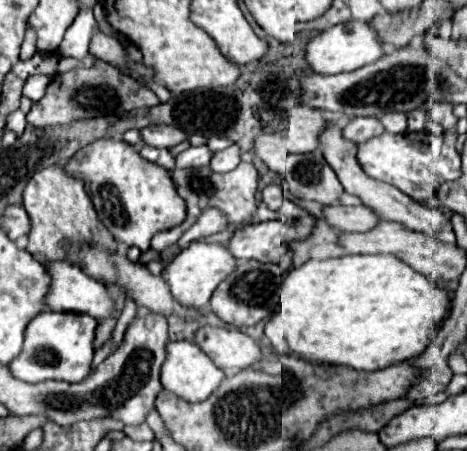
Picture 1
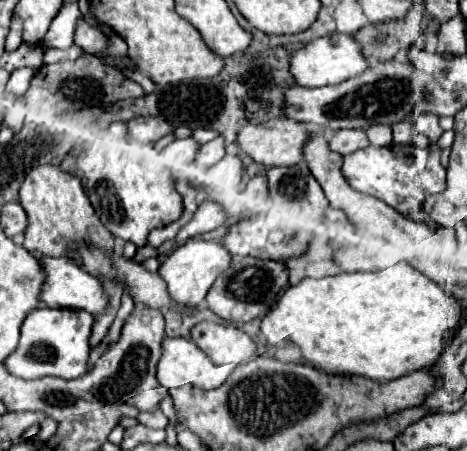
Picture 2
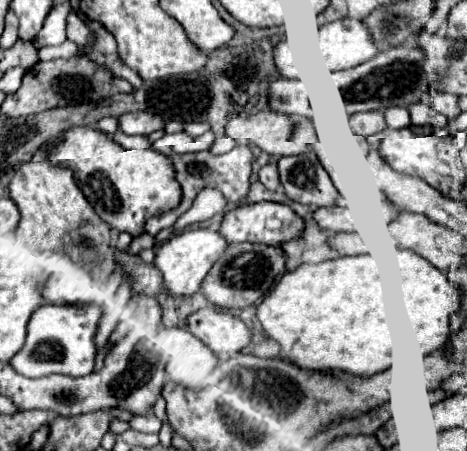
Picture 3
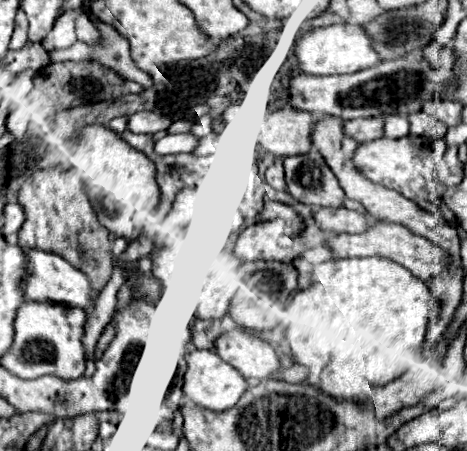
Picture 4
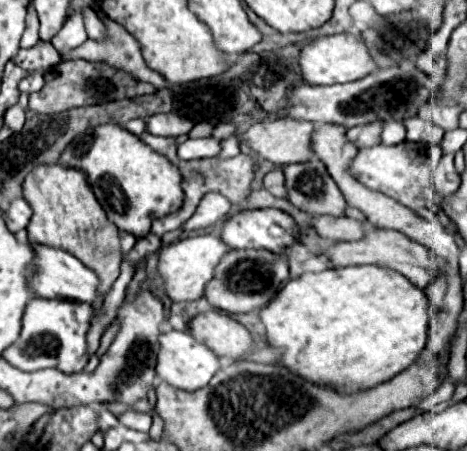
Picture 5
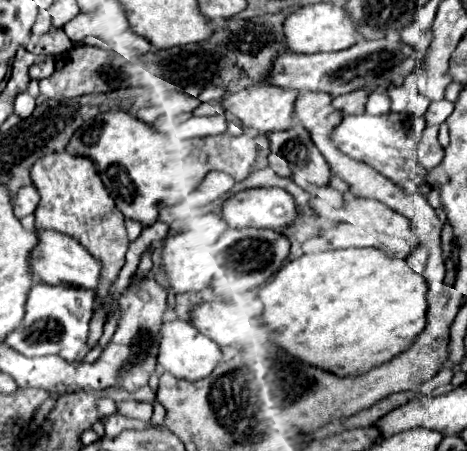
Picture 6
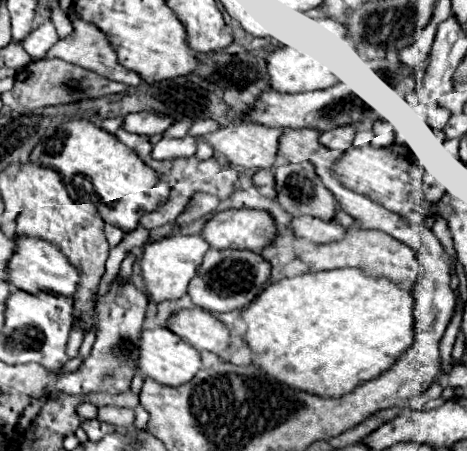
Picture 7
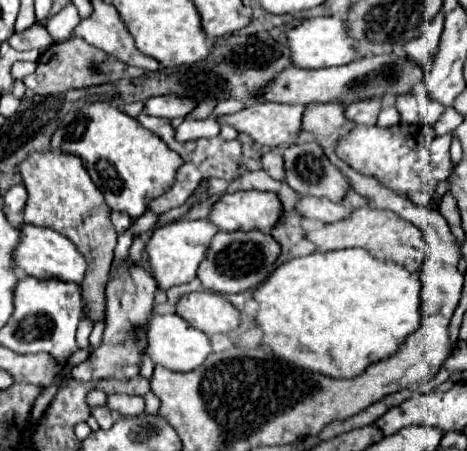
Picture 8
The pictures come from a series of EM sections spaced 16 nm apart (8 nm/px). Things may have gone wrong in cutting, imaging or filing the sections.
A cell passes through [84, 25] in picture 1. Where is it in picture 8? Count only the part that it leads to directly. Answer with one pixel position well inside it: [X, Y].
[60, 27]

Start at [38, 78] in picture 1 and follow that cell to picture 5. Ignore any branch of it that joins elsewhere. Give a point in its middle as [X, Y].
[33, 84]

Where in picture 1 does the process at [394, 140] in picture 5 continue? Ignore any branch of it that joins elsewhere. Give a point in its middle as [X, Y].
[396, 123]

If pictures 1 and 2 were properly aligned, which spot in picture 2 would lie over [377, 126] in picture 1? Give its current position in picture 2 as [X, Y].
[362, 139]

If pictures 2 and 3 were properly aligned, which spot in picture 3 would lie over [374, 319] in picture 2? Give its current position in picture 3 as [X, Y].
[358, 311]

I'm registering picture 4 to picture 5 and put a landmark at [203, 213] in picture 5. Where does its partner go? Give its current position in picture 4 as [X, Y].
[180, 210]

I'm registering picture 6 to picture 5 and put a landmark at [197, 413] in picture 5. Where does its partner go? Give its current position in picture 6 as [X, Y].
[199, 403]

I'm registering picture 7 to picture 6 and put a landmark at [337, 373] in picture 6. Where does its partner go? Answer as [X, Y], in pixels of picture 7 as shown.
[322, 394]

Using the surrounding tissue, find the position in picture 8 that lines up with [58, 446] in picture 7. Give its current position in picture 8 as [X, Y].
[70, 436]

